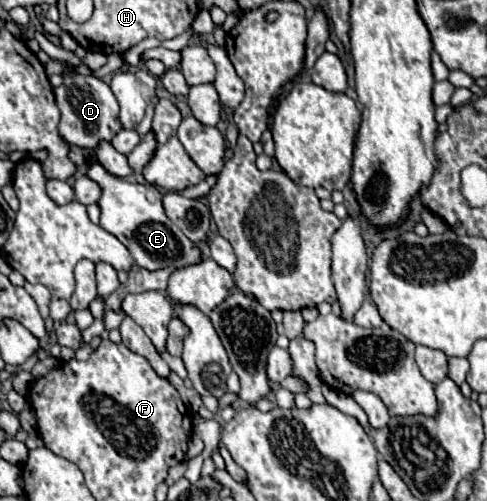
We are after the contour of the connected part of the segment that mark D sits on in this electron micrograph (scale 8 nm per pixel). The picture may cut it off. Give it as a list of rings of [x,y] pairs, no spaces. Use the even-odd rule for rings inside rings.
[[[63,63],[67,69],[63,71],[63,85],[55,87],[55,101],[61,111],[59,135],[67,145],[75,145],[81,149],[95,151],[99,141],[111,141],[123,127],[119,121],[119,105],[111,91],[111,87],[97,77],[83,77],[75,71],[75,65]]]

